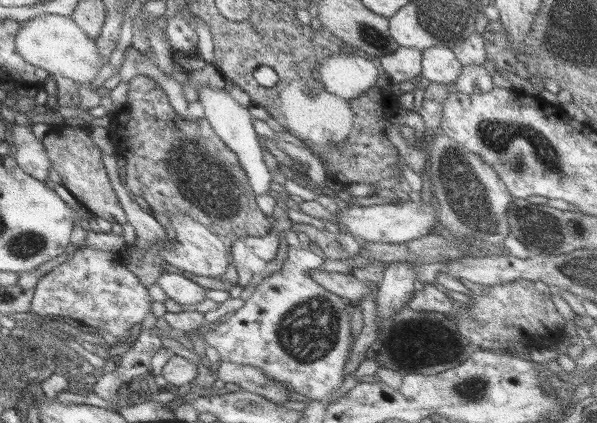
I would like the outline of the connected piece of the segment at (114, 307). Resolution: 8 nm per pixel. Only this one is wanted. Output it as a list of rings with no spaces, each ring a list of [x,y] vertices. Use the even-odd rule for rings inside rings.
[[[82,247],[62,264],[40,277],[37,285],[33,288],[33,299],[29,312],[37,314],[38,319],[47,316],[70,318],[82,325],[92,327],[100,333],[110,333],[123,341],[134,339],[137,328],[140,328],[144,318],[152,311],[150,305],[152,302],[153,300],[148,295],[148,289],[139,281],[139,278],[118,262],[117,253],[94,247]]]

